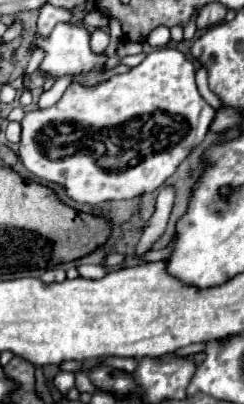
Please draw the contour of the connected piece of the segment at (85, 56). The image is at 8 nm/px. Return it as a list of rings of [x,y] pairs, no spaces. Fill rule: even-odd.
[[[59,23],[49,37],[41,37],[39,33],[33,35],[31,39],[31,45],[29,45],[29,53],[33,53],[35,49],[41,49],[45,53],[37,73],[41,77],[55,77],[55,79],[61,79],[61,77],[75,77],[75,75],[85,75],[85,73],[91,73],[91,71],[97,71],[97,73],[105,73],[107,67],[107,55],[105,53],[95,53],[91,49],[91,31],[87,31],[85,27],[77,25],[77,23]]]

